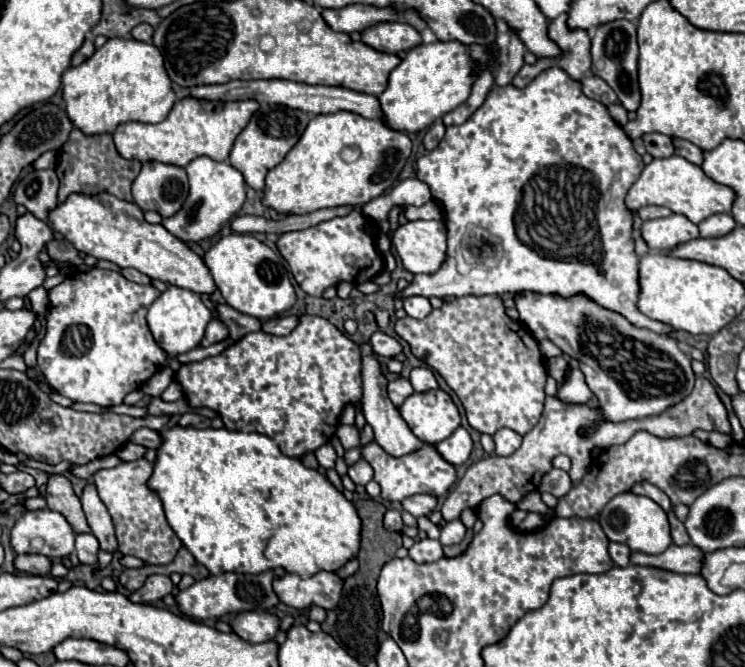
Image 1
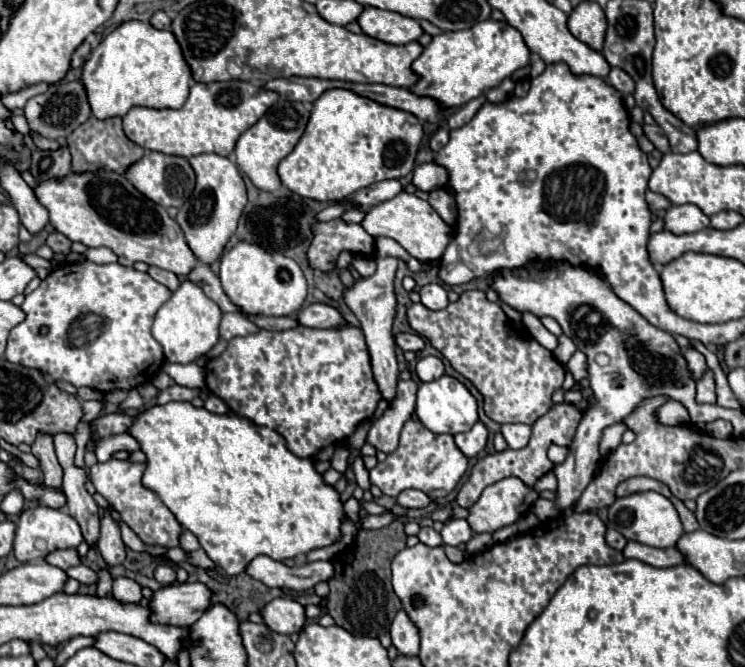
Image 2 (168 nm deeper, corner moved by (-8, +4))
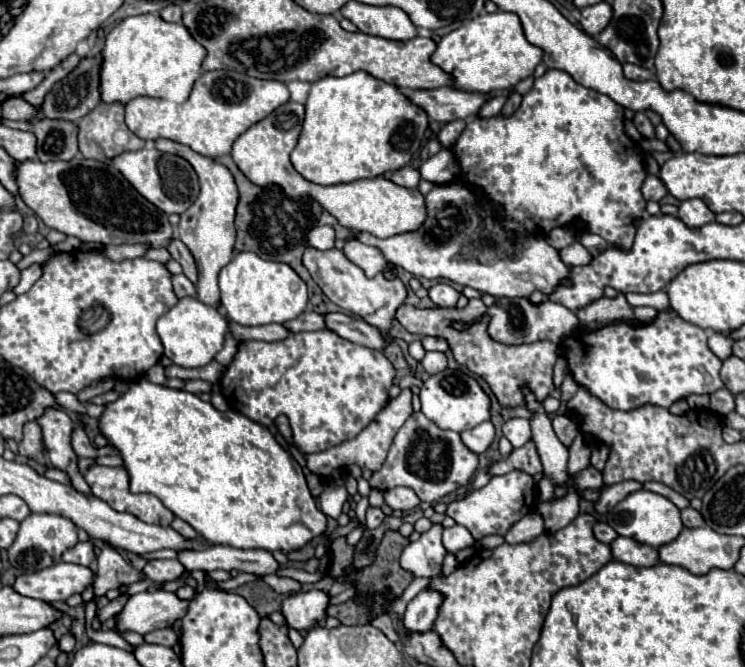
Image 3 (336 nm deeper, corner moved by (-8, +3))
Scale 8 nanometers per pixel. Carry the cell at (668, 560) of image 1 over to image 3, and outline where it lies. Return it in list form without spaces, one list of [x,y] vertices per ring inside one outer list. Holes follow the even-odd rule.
[[[616,537],[610,543],[612,555],[616,561],[634,565],[634,567],[652,567],[658,565],[658,551],[650,545],[634,541],[632,537]]]

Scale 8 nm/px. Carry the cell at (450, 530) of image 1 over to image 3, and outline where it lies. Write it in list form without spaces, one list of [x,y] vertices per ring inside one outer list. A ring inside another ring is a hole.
[[[454,525],[450,529],[444,529],[442,539],[444,539],[444,547],[446,547],[448,553],[458,553],[460,549],[466,549],[466,547],[474,545],[474,537],[462,525]]]

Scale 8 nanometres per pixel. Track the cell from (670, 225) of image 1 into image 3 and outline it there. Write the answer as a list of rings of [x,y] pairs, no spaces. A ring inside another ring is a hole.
[[[686,199],[680,203],[678,217],[688,225],[688,227],[702,227],[706,223],[712,223],[716,215],[708,209],[708,205],[702,199]]]

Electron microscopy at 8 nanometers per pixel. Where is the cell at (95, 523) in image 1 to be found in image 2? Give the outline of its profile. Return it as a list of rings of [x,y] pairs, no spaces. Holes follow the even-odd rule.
[[[112,508],[104,510],[104,518],[100,522],[100,542],[98,542],[98,550],[102,554],[102,558],[106,560],[108,566],[116,566],[122,564],[126,558],[126,546],[122,542],[120,536],[120,528],[116,524],[116,520],[110,514]]]

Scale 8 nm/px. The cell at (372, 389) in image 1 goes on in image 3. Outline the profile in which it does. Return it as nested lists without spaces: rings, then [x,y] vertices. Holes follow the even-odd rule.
[[[306,247],[306,253],[302,255],[302,263],[332,303],[362,317],[366,323],[378,327],[384,335],[388,333],[388,329],[394,321],[396,309],[404,303],[404,299],[408,295],[408,287],[400,279],[388,281],[382,273],[378,273],[376,277],[370,279],[370,277],[366,277],[366,273],[358,265],[348,261],[346,255],[336,247],[328,249],[328,251]]]

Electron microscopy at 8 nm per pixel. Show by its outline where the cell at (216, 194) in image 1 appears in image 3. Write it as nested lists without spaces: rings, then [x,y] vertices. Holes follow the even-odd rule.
[[[156,139],[154,147],[158,151],[164,153],[174,153],[184,157],[198,173],[200,179],[200,195],[198,199],[192,203],[192,207],[188,207],[182,215],[180,215],[180,225],[178,225],[178,237],[186,243],[186,247],[190,249],[196,267],[198,267],[198,299],[214,309],[220,309],[220,289],[218,289],[218,273],[222,267],[226,267],[234,255],[234,241],[236,241],[236,229],[234,229],[234,213],[236,213],[236,203],[238,203],[238,189],[234,183],[232,173],[212,161],[210,157],[198,155],[194,153],[190,147],[180,145],[176,141],[170,139]]]

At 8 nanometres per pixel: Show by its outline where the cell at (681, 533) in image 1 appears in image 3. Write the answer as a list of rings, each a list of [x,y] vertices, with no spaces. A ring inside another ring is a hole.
[[[692,507],[682,509],[682,523],[684,523],[684,527],[702,527],[704,525],[700,511],[696,511]]]

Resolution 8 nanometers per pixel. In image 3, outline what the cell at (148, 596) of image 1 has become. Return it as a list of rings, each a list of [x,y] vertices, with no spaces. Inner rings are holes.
[[[156,559],[156,561],[148,561],[142,569],[142,573],[152,579],[152,581],[174,581],[184,573],[184,567],[180,561],[176,559]]]

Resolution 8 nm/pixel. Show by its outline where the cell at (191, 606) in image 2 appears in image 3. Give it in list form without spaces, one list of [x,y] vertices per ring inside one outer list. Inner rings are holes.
[[[144,591],[130,595],[122,611],[116,615],[116,631],[134,631],[146,635],[156,629],[170,627],[176,619],[184,617],[188,601],[178,599],[168,591]]]

